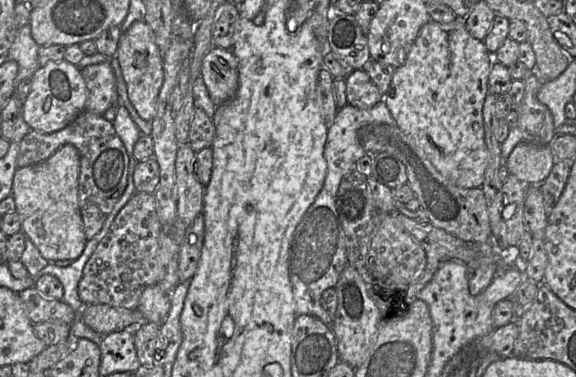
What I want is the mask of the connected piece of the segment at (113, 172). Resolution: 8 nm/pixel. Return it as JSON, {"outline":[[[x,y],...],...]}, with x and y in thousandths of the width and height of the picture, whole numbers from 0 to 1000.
{"outline":[[[148,292],[102,347],[45,355],[35,379],[28,440],[36,446],[75,430],[115,382],[127,385],[137,406],[135,538],[146,621],[156,637],[175,610],[220,493],[224,414],[196,329],[179,305]]]}

